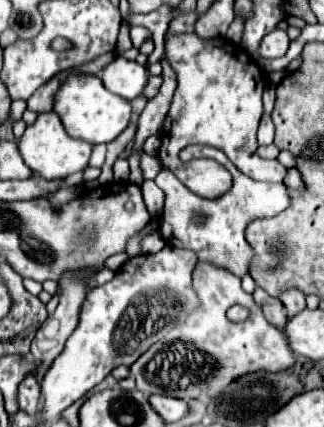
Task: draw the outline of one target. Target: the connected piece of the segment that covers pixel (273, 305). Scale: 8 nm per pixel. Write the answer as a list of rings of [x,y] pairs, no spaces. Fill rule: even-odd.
[[[256,287],[256,291],[254,291],[254,299],[258,301],[258,305],[262,305],[266,319],[268,319],[274,327],[284,329],[288,315],[286,315],[286,309],[284,309],[282,301],[276,299],[276,297],[270,297],[270,295],[268,295],[264,289],[260,289],[260,287]]]

